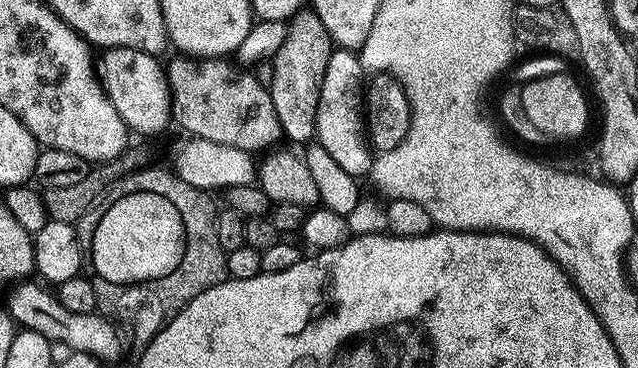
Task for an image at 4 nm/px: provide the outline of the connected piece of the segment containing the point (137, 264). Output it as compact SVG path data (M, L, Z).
M133 194L116 200L116 204L105 207L102 211L102 219L97 228L92 232L94 243L88 246L88 254L94 257L94 274L109 282L125 282L137 284L140 282L153 282L155 278L168 276L176 264L184 256L186 247L186 233L184 224L180 220L180 212L176 212L175 206L168 204L164 196L155 194Z

